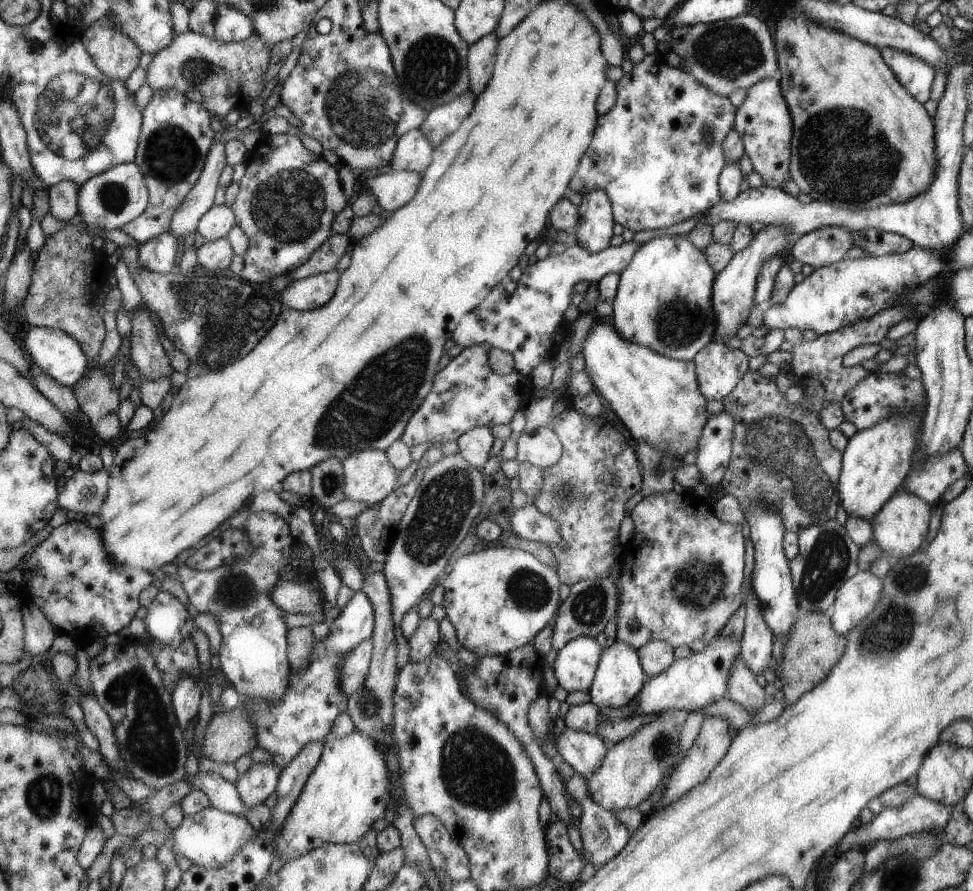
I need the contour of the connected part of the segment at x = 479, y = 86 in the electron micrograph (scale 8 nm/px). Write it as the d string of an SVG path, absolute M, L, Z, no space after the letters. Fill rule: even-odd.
M496 31L492 34L488 34L487 37L480 38L478 42L469 44L470 52L467 56L467 63L470 67L470 88L476 90L476 94L480 94L486 84L490 82L490 76L492 76L492 70L494 70L496 52L499 48L498 36Z

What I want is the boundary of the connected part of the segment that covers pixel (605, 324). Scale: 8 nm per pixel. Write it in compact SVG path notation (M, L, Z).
M595 318L581 352L585 358L585 372L635 440L645 441L678 457L698 446L708 414L694 360L672 360L646 346L628 342L608 318Z

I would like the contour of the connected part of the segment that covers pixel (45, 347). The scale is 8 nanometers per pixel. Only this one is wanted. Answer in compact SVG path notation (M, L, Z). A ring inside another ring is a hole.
M29 325L22 342L34 364L64 385L72 387L78 385L91 368L90 358L79 340L62 330Z

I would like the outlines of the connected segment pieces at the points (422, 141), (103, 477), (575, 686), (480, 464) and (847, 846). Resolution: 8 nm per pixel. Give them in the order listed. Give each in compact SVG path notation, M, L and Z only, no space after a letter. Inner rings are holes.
M421 128L411 130L398 142L388 169L423 173L432 160L433 150Z
M75 470L72 478L66 480L65 490L59 497L59 507L68 513L78 515L102 515L104 504L111 490L111 472L96 473Z
M581 635L568 642L558 651L554 662L555 676L559 686L566 692L589 692L594 679L594 672L598 669L598 658L602 648L594 637Z
M489 427L471 429L458 440L459 454L472 468L484 471L494 443L494 436Z
M916 794L906 800L902 806L883 808L871 822L856 827L856 830L850 830L846 834L846 838L836 844L836 852L844 854L844 852L853 849L855 845L862 847L863 845L869 846L877 840L896 840L900 836L906 836L906 834L912 834L912 832L922 832L922 830L943 831L945 824L948 824L948 820L950 820L952 808L953 806L946 806L946 804L942 806L942 802L934 802L934 800L928 800L928 798Z

